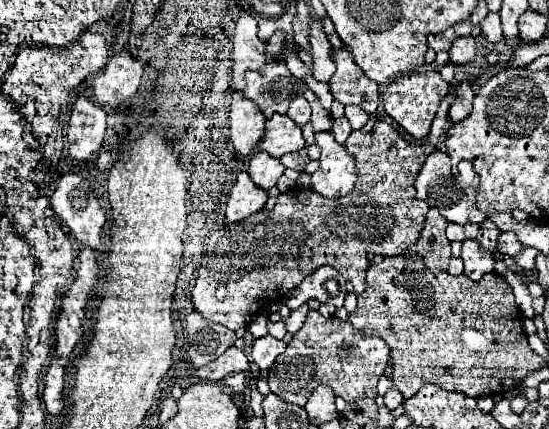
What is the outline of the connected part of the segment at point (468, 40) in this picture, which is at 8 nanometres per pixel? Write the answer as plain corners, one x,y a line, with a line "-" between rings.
472,35
458,37
448,53
450,53
450,61
456,63
456,65
464,65
464,63
472,61
476,57
476,41
474,41
474,37

